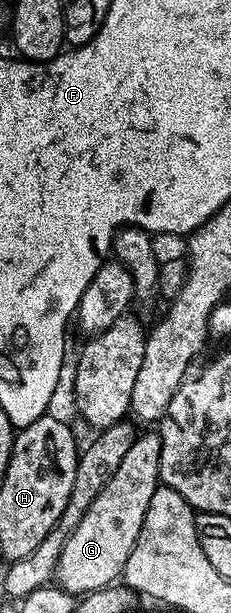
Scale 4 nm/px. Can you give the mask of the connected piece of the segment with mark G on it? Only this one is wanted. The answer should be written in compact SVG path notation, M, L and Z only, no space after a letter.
M140 432L135 438L133 447L129 447L125 459L121 459L121 467L113 471L113 479L105 483L105 487L93 499L89 511L77 523L77 527L67 537L65 547L59 556L59 562L55 568L54 580L67 593L79 593L86 595L103 589L106 585L118 582L123 575L123 568L133 551L133 547L139 538L141 523L145 523L145 511L149 511L149 499L153 499L153 491L160 488L159 464L161 463L161 439L158 432Z

